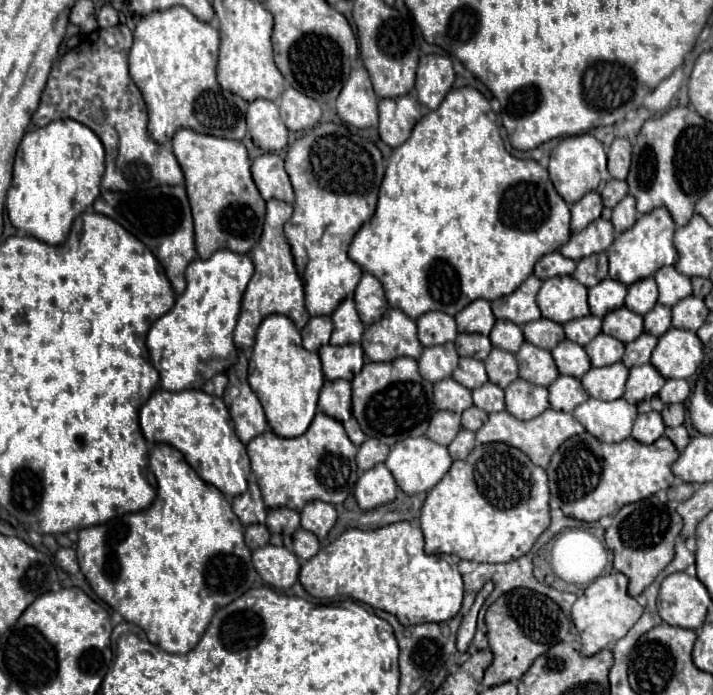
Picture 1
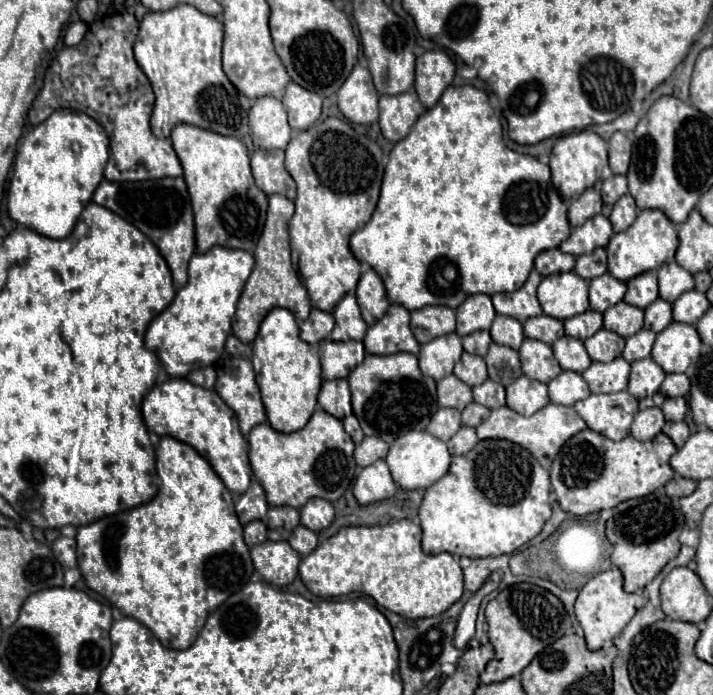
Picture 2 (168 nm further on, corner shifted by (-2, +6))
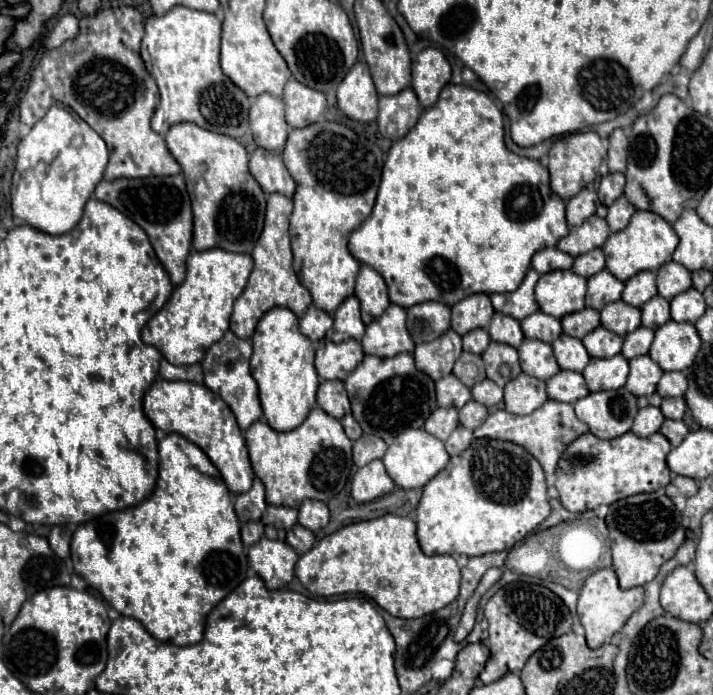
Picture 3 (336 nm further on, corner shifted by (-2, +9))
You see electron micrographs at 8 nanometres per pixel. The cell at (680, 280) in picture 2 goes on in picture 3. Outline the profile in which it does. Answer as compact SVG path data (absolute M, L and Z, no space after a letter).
M668 262L658 270L658 294L662 298L672 300L676 294L688 288L692 288L692 278L682 264Z

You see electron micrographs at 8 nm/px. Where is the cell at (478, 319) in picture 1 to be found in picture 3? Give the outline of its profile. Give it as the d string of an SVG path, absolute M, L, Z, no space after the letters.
M472 294L452 306L452 330L464 336L476 328L488 328L494 316L494 306L488 294Z

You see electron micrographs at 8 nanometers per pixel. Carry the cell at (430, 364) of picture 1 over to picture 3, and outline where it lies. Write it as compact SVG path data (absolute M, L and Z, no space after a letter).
M450 330L446 336L454 344L454 348L450 350L448 356L440 354L440 338L436 338L434 342L418 344L416 350L414 350L416 368L422 370L424 374L428 374L432 380L440 380L442 376L450 374L454 360L462 354L462 338L454 330Z

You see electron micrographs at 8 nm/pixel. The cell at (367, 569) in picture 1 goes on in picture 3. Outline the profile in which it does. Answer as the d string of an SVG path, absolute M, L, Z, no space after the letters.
M384 514L366 522L352 522L326 536L296 562L302 586L318 597L364 594L392 616L420 618L456 600L460 568L452 556L426 556L416 540L416 522Z

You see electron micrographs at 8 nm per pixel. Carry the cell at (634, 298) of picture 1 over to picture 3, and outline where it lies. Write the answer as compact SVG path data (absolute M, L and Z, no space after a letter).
M638 272L626 282L622 300L630 306L642 308L650 298L658 294L656 290L656 274L654 272Z

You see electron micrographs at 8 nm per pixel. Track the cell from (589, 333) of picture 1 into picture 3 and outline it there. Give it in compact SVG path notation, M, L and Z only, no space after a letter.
M584 308L580 312L572 312L568 316L562 318L562 328L568 336L574 338L584 338L588 332L592 332L594 328L600 326L600 314L592 308Z

